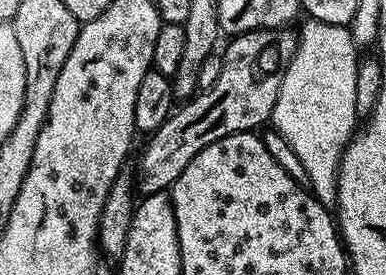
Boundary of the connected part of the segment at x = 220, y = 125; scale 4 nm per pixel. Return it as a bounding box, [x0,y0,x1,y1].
[135,28,298,194]

